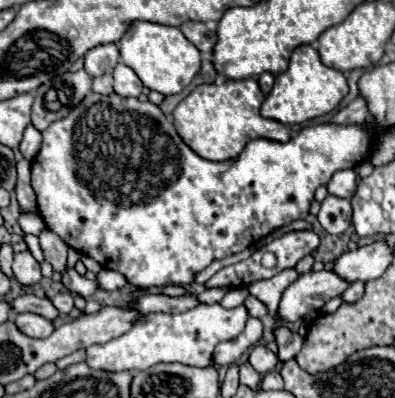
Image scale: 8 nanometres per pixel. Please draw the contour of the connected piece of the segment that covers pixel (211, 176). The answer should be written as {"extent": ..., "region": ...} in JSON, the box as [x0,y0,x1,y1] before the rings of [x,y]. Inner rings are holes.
{"extent":[32,92,376,288],"region":[[[90,92],[80,106],[72,108],[70,114],[62,120],[56,120],[48,130],[42,132],[42,148],[38,152],[38,158],[32,160],[32,188],[36,192],[36,206],[46,222],[48,230],[56,232],[68,246],[74,250],[94,258],[102,268],[116,270],[126,276],[126,280],[138,288],[160,288],[168,284],[192,284],[194,274],[204,270],[208,264],[212,264],[218,258],[232,256],[236,252],[242,252],[244,248],[250,248],[252,244],[258,244],[262,238],[266,238],[270,232],[294,222],[294,220],[304,220],[310,210],[310,200],[314,200],[314,190],[322,184],[326,184],[334,172],[346,170],[346,168],[356,168],[362,158],[368,158],[370,152],[374,150],[374,140],[376,136],[364,128],[364,124],[356,126],[336,126],[336,124],[318,124],[318,126],[308,126],[302,128],[294,138],[288,142],[276,142],[276,140],[266,140],[266,138],[256,138],[250,140],[244,150],[230,160],[224,162],[212,162],[206,158],[200,158],[194,150],[190,150],[184,140],[178,136],[176,128],[172,122],[166,120],[162,110],[152,104],[152,102],[142,102],[138,98],[124,98],[118,96],[116,92],[104,96]]]}

